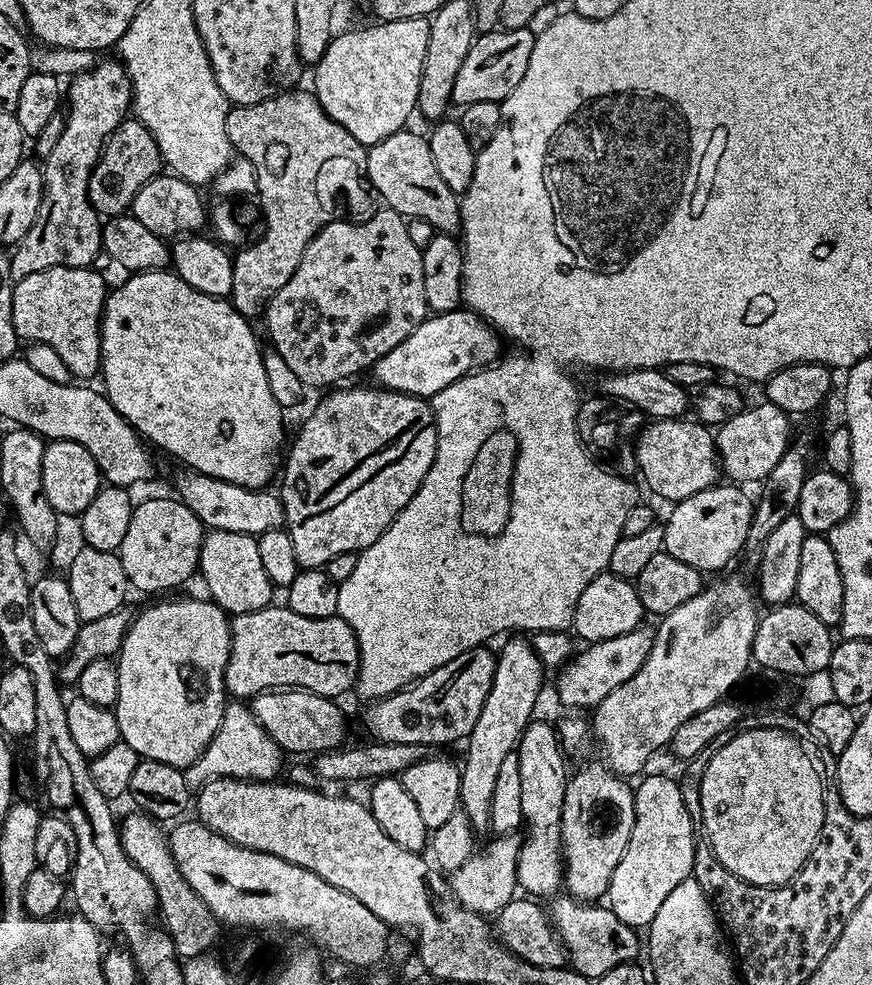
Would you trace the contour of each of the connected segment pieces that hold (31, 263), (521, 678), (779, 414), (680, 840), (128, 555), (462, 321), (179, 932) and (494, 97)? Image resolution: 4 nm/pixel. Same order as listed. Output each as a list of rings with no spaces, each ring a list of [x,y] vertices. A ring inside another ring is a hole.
[[[113,58],[113,60],[104,61],[101,59],[85,72],[73,75],[70,83],[72,85],[69,88],[67,85],[66,88],[66,111],[63,113],[62,134],[58,134],[58,142],[54,142],[54,150],[50,150],[49,156],[42,160],[44,193],[42,202],[38,206],[38,218],[34,218],[34,226],[30,226],[26,238],[22,238],[22,242],[15,245],[11,253],[10,274],[13,281],[26,278],[38,270],[50,270],[54,266],[89,267],[92,259],[102,251],[100,247],[102,217],[94,210],[90,202],[88,183],[104,144],[133,107],[132,80],[121,61]]]
[[[512,634],[504,642],[505,644],[498,648],[490,694],[486,694],[486,702],[482,705],[482,714],[478,714],[478,722],[474,722],[474,730],[470,730],[466,737],[466,743],[463,745],[464,760],[462,759],[460,764],[460,808],[476,830],[487,829],[490,825],[490,802],[494,798],[494,782],[498,779],[502,762],[506,762],[506,758],[515,753],[526,726],[532,723],[537,715],[536,703],[540,700],[540,691],[544,688],[546,675],[536,647],[527,635]]]
[[[760,402],[757,408],[745,407],[725,420],[714,432],[723,475],[740,486],[759,485],[768,477],[770,470],[778,466],[778,458],[786,454],[790,437],[793,435],[788,423],[790,423],[788,413],[767,402]]]
[[[647,776],[639,781],[640,785],[635,785],[634,830],[630,830],[626,854],[614,866],[606,893],[607,907],[637,930],[647,929],[670,890],[691,877],[694,850],[698,847],[698,828],[690,810],[686,810],[686,802],[682,802],[679,783],[673,777],[671,780],[668,776]]]
[[[171,498],[172,500],[144,500],[135,505],[132,510],[132,517],[130,518],[130,527],[126,529],[126,538],[122,538],[122,546],[118,550],[120,561],[122,562],[122,570],[126,570],[126,578],[128,579],[129,585],[133,589],[136,588],[140,592],[164,592],[167,588],[176,588],[179,584],[187,582],[191,576],[197,575],[200,566],[200,547],[204,541],[205,527],[201,524],[199,518],[194,514],[194,510],[190,510],[186,505],[183,504],[178,498]]]
[[[457,310],[455,312],[437,312],[424,317],[423,322],[414,329],[390,354],[382,354],[378,362],[370,369],[370,376],[373,376],[375,383],[382,388],[388,388],[392,392],[401,392],[411,396],[423,396],[431,398],[436,396],[446,386],[458,382],[463,376],[469,376],[471,372],[489,367],[501,359],[500,343],[502,337],[487,320],[471,310]]]
[[[134,810],[119,825],[120,842],[129,860],[146,874],[154,886],[158,914],[165,932],[174,942],[176,955],[182,960],[197,959],[207,952],[206,944],[217,940],[222,926],[213,912],[192,890],[174,862],[167,835],[152,817]],[[163,920],[163,921],[162,921]]]
[[[505,28],[477,35],[470,54],[466,54],[466,62],[458,69],[458,78],[454,78],[453,105],[505,100],[514,86],[522,82],[522,74],[526,74],[526,66],[530,66],[530,54],[534,54],[536,38],[528,28]]]

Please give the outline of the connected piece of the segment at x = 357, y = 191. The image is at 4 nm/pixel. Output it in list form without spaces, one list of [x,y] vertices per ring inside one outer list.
[[[289,90],[257,104],[229,107],[226,118],[225,130],[233,149],[254,166],[258,201],[264,211],[264,237],[253,244],[245,243],[232,261],[234,286],[230,303],[249,318],[255,318],[259,312],[261,315],[272,296],[290,282],[306,246],[331,220],[337,219],[340,200],[344,200],[347,215],[352,218],[367,218],[374,211],[374,193],[368,182],[368,148],[322,110],[315,94],[300,91]]]

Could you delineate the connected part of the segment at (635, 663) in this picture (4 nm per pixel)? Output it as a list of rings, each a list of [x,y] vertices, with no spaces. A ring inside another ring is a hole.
[[[641,626],[622,634],[618,638],[597,640],[577,651],[572,659],[559,669],[556,680],[556,696],[568,707],[568,710],[595,709],[596,705],[606,698],[606,694],[618,690],[622,682],[630,682],[634,674],[646,662],[650,654],[650,646],[654,646],[655,631],[651,627]]]

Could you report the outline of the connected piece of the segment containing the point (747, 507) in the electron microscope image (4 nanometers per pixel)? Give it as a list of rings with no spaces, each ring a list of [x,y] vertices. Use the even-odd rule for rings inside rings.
[[[720,482],[715,488],[679,501],[668,516],[668,524],[663,525],[663,551],[678,558],[678,562],[686,562],[686,566],[694,566],[701,574],[726,567],[736,555],[737,559],[744,552],[744,543],[750,534],[754,507],[753,497],[744,492],[747,491],[735,483]]]

